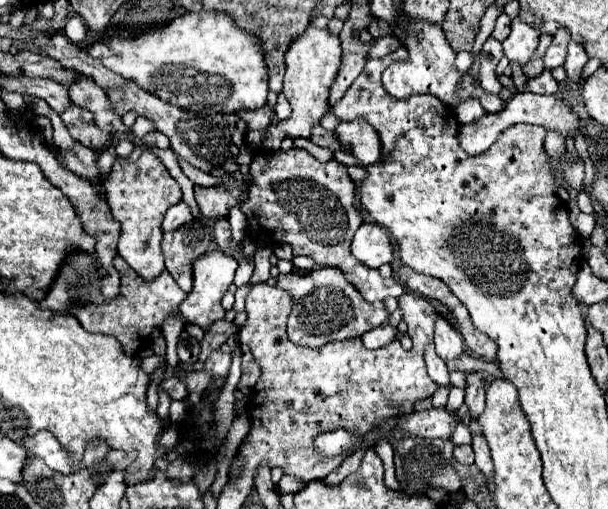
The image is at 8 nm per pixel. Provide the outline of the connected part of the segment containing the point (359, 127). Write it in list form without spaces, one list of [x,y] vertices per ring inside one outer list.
[[[365,119],[341,123],[335,131],[339,133],[339,137],[343,141],[351,141],[351,145],[353,145],[351,155],[357,157],[363,165],[373,165],[379,161],[381,141],[379,141],[377,131]]]

